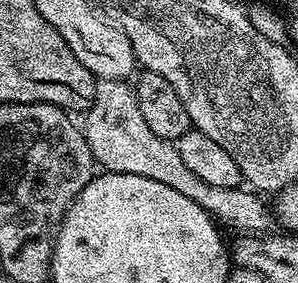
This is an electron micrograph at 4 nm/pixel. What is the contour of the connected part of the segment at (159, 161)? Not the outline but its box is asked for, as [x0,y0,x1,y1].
[85,80,272,235]

